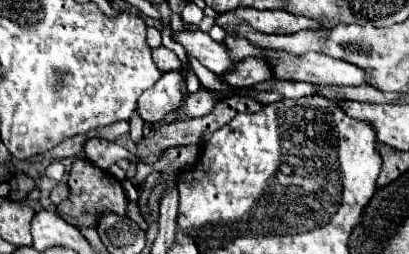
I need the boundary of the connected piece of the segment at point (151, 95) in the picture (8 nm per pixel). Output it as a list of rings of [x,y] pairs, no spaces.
[[[166,72],[156,86],[138,100],[138,116],[144,122],[160,122],[168,112],[182,104],[182,72]]]

